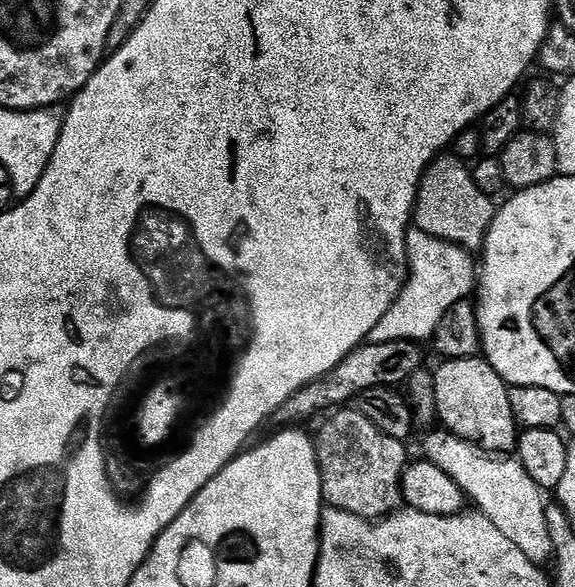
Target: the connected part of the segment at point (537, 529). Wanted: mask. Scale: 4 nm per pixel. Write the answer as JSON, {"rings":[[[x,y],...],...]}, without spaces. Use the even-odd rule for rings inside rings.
{"rings":[[[436,430],[425,440],[424,459],[430,460],[443,474],[447,474],[461,487],[462,492],[470,501],[475,503],[476,511],[483,513],[495,526],[499,526],[500,532],[531,562],[539,566],[548,565],[553,559],[553,547],[551,546],[551,534],[547,530],[546,493],[523,470],[521,461],[509,454],[490,454],[477,447],[476,444],[460,440],[451,432]]]}

